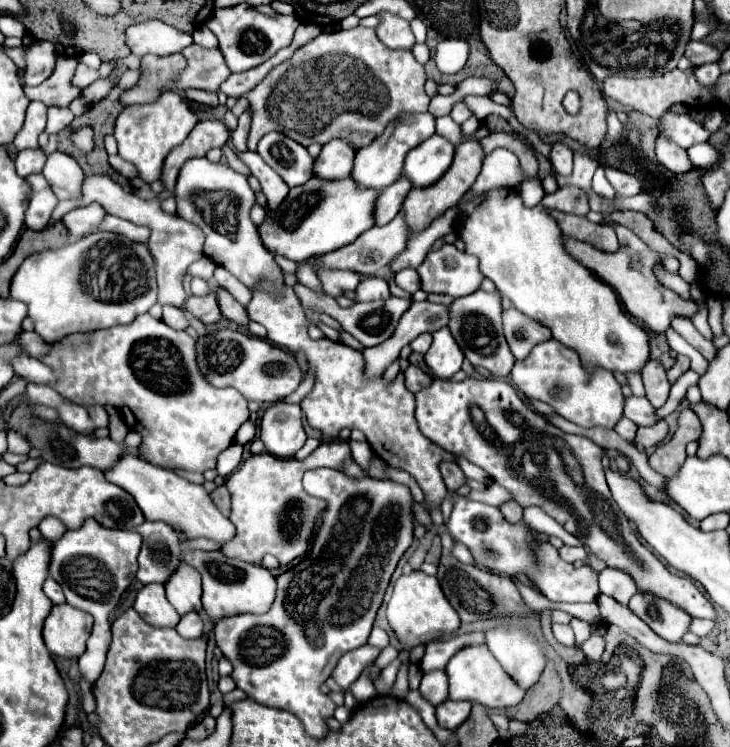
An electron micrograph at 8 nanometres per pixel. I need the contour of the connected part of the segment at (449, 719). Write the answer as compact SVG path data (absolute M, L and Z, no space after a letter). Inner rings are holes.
M445 700L437 706L437 720L447 730L457 730L471 712L469 700Z

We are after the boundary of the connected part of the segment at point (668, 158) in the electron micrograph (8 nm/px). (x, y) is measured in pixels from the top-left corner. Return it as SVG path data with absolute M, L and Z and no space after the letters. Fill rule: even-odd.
M657 138L655 154L657 154L657 160L659 160L665 168L669 168L673 174L687 174L689 170L695 168L695 166L691 164L687 152L685 152L683 148L677 148L671 140Z

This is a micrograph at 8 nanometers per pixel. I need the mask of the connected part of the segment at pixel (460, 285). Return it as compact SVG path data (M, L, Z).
M453 244L431 250L417 272L425 292L451 294L453 298L475 292L483 280L477 258L459 252Z

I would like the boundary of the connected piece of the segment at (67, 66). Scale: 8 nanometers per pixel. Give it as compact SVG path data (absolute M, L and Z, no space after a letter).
M59 58L55 72L41 86L25 86L25 94L29 100L41 100L45 106L69 106L75 98L81 96L81 88L75 86L73 74L77 68L75 58Z

